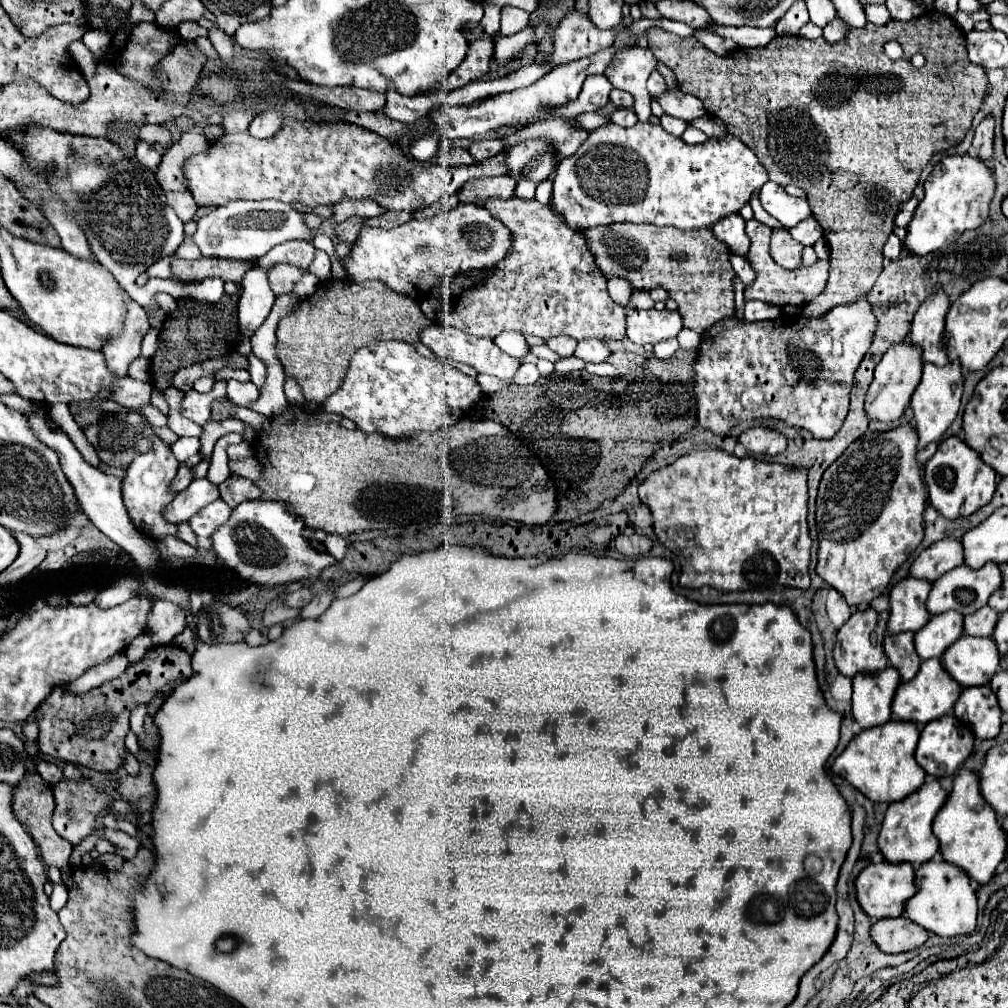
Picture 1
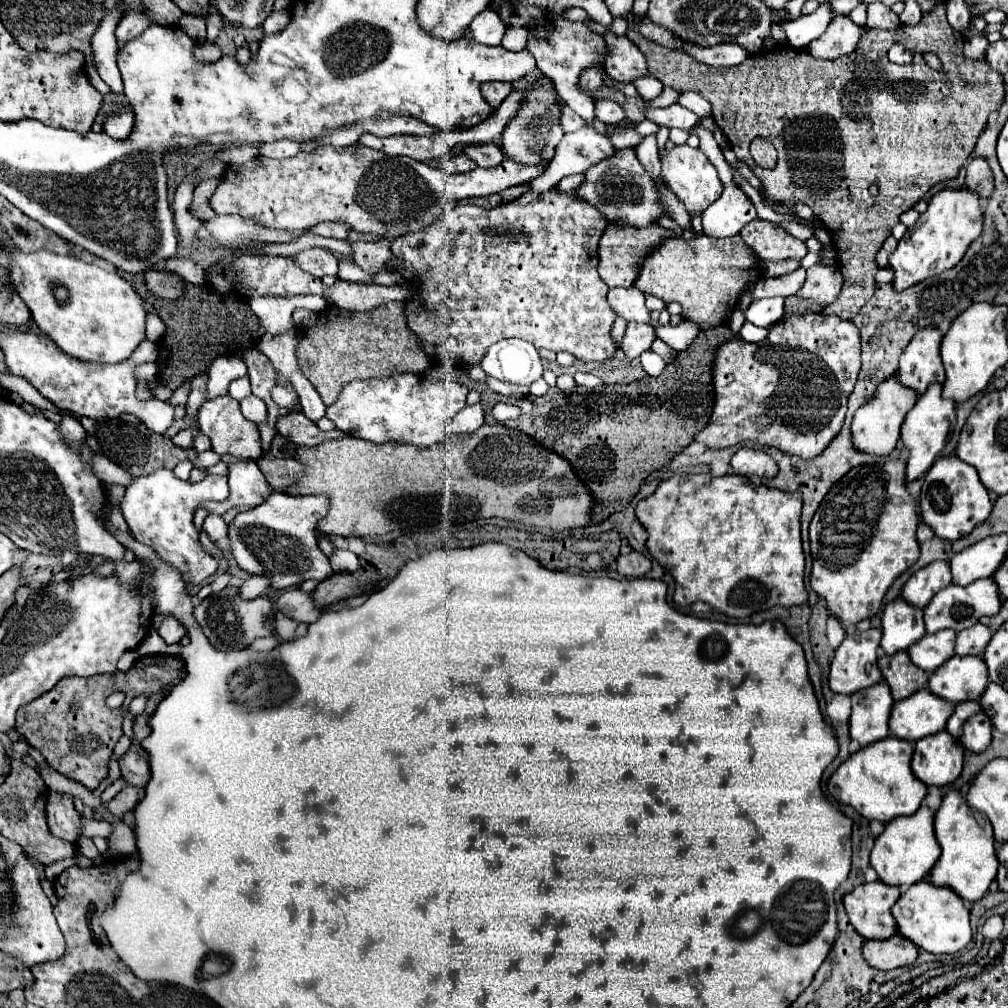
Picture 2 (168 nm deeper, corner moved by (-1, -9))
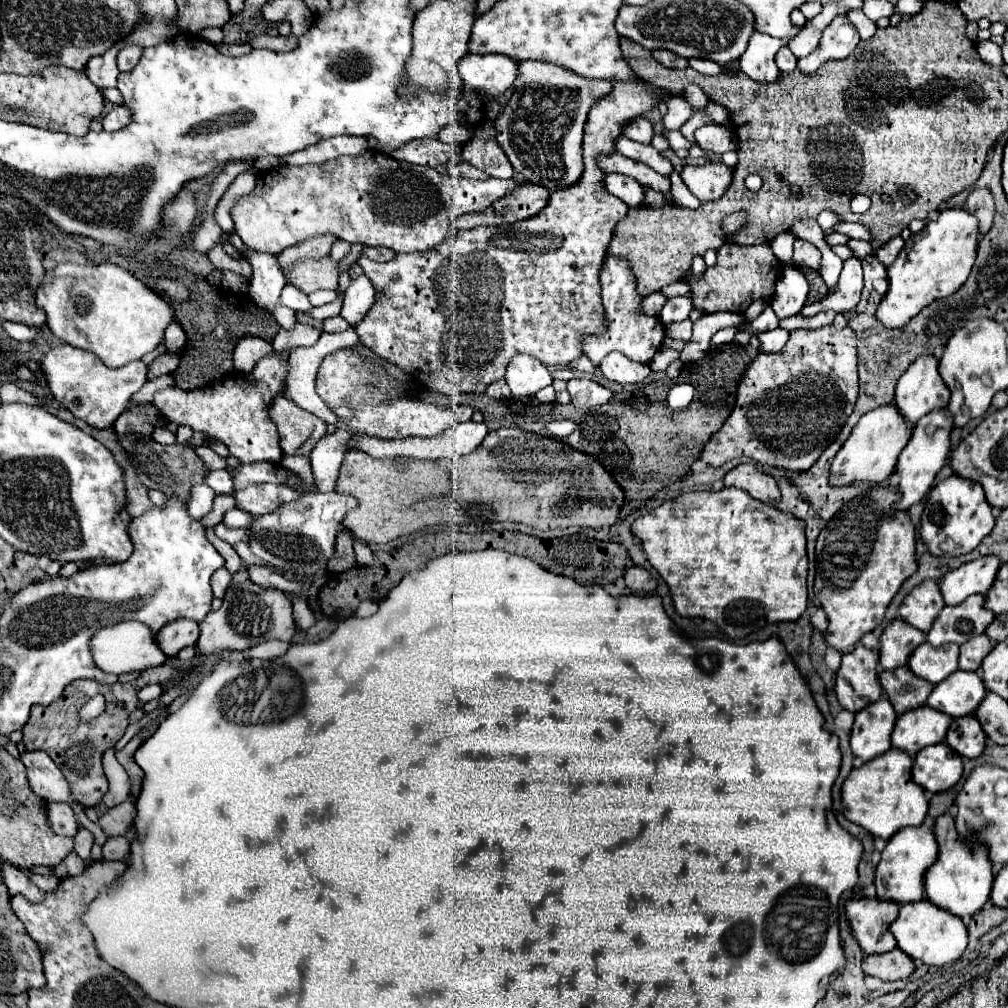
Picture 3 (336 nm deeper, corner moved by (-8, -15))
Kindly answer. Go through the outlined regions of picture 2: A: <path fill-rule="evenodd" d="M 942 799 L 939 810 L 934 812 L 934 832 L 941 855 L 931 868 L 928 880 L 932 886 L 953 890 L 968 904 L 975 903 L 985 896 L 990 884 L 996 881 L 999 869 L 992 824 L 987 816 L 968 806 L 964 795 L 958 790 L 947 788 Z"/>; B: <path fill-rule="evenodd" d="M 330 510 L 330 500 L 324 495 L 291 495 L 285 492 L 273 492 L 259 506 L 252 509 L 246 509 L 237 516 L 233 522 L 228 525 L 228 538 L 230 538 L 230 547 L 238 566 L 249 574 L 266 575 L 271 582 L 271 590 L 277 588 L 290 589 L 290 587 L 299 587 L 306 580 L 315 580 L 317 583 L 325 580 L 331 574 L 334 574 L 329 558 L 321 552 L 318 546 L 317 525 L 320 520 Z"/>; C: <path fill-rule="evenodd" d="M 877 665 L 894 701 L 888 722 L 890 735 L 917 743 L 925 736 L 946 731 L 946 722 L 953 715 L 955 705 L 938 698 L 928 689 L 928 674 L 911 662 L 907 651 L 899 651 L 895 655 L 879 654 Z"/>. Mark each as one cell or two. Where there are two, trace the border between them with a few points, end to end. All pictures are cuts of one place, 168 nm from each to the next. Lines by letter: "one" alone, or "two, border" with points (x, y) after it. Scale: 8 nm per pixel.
A: one
B: one
C: two, border (926, 687), (918, 689), (908, 697), (894, 701)

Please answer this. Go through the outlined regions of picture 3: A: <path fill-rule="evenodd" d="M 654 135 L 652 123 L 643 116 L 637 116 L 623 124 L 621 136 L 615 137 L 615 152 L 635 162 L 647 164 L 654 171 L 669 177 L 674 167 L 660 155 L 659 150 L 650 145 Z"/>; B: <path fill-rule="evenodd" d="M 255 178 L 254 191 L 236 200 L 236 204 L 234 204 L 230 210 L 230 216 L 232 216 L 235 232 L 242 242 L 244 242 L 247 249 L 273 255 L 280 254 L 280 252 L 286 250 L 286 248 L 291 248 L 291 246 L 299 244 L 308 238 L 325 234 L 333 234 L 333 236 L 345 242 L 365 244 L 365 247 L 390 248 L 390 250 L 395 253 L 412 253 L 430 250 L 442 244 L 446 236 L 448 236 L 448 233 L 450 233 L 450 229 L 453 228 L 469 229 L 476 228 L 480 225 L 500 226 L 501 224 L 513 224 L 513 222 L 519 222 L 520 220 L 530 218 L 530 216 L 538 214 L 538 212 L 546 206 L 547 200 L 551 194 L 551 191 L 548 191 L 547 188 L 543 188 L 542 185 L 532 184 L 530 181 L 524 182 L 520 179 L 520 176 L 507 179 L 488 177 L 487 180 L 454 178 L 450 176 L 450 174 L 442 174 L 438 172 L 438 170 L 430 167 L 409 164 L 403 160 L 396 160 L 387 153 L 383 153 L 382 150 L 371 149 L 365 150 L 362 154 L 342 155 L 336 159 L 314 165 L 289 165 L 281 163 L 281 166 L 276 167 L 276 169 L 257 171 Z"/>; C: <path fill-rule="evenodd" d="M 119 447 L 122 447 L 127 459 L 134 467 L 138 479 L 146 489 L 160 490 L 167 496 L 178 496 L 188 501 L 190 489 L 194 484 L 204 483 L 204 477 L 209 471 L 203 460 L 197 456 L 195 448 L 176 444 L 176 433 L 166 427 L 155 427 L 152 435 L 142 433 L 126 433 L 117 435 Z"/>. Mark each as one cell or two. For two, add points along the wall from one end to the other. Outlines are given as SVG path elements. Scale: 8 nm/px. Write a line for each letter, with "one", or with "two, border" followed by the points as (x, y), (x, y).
A: two, border (621, 135), (623, 134), (639, 142), (649, 143)
B: two, border (524, 182), (480, 211), (462, 213), (453, 222), (452, 225), (454, 227)
C: two, border (151, 437), (160, 443), (175, 443)

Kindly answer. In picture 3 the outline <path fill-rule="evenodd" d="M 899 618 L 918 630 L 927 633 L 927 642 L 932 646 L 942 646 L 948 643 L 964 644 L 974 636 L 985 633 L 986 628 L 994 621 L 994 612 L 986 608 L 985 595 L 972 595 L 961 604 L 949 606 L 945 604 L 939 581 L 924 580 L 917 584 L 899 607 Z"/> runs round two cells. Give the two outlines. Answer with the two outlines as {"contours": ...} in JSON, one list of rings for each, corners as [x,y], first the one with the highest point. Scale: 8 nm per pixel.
{"contours":[[[[924,580],[921,584],[917,584],[901,602],[899,618],[927,633],[936,616],[946,605],[939,581]]],[[[972,595],[961,604],[942,608],[927,632],[927,642],[935,647],[948,643],[964,644],[985,633],[994,618],[994,612],[986,608],[985,595]]]]}

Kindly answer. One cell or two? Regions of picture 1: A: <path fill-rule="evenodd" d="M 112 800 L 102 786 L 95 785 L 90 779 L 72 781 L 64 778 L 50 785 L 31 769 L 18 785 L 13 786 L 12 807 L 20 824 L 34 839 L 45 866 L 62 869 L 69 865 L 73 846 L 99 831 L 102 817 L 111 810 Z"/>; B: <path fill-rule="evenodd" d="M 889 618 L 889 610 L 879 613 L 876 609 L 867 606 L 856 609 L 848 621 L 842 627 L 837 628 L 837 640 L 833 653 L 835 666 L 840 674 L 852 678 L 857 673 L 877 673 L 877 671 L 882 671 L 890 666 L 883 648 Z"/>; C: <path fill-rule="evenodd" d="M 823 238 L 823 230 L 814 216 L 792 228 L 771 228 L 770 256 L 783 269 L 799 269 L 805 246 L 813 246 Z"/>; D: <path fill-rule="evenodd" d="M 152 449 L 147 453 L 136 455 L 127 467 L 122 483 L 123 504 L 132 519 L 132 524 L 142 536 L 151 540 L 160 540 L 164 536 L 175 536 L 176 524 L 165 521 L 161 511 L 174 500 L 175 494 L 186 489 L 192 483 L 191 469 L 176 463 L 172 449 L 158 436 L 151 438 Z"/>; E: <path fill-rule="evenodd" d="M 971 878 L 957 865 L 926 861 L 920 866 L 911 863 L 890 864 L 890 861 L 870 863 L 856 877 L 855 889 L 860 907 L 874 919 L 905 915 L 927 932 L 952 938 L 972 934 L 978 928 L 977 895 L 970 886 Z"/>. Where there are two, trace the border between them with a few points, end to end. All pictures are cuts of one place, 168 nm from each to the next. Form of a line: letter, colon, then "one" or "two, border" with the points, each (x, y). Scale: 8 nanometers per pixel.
A: two, border (51, 785), (54, 800), (51, 820), (53, 828), (72, 846)
B: one
C: two, border (789, 228), (791, 236), (805, 245)
D: two, border (177, 465), (173, 478), (168, 484), (168, 487), (175, 493)
E: two, border (916, 867), (914, 869), (916, 889), (905, 903), (903, 913)

